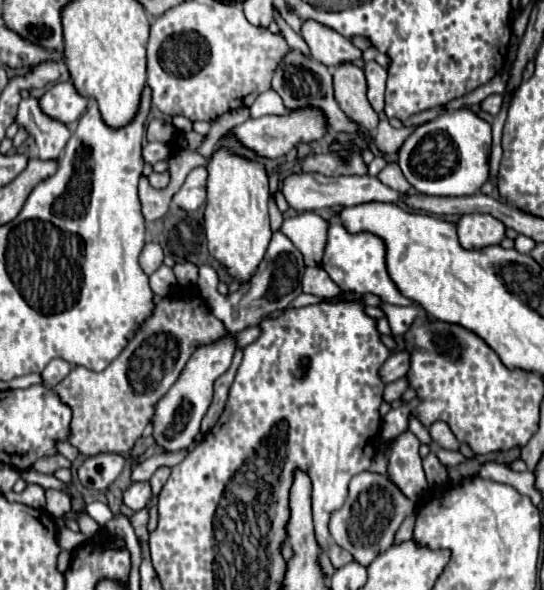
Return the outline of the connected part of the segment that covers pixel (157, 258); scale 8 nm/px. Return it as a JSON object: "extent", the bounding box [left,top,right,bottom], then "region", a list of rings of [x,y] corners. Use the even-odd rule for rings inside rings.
{"extent":[139,243,163,275],"region":[[[145,243],[143,251],[141,251],[141,257],[139,257],[139,263],[141,263],[141,269],[151,275],[153,271],[157,271],[161,265],[163,265],[163,249],[159,243]]]}

